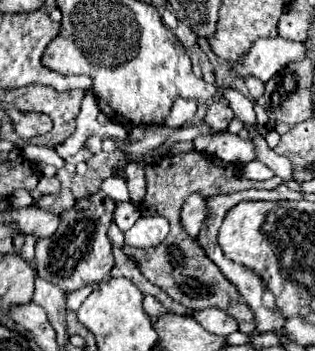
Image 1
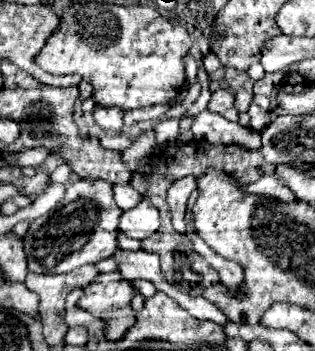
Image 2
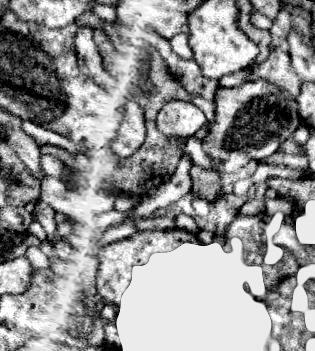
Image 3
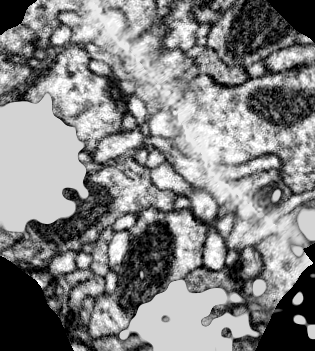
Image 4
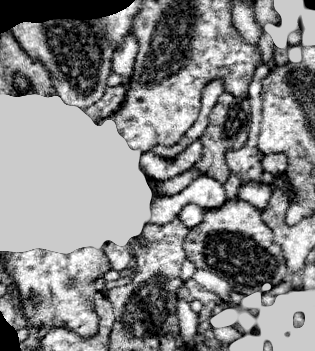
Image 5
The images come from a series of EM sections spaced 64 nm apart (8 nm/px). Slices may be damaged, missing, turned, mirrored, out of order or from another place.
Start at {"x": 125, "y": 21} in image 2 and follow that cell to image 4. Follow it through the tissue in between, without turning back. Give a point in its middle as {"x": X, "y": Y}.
{"x": 92, "y": 105}

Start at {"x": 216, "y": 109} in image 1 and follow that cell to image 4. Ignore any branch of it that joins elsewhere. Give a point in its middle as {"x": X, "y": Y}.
{"x": 170, "y": 65}

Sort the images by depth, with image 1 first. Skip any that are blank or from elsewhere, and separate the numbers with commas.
1, 3, 2, 5, 4

